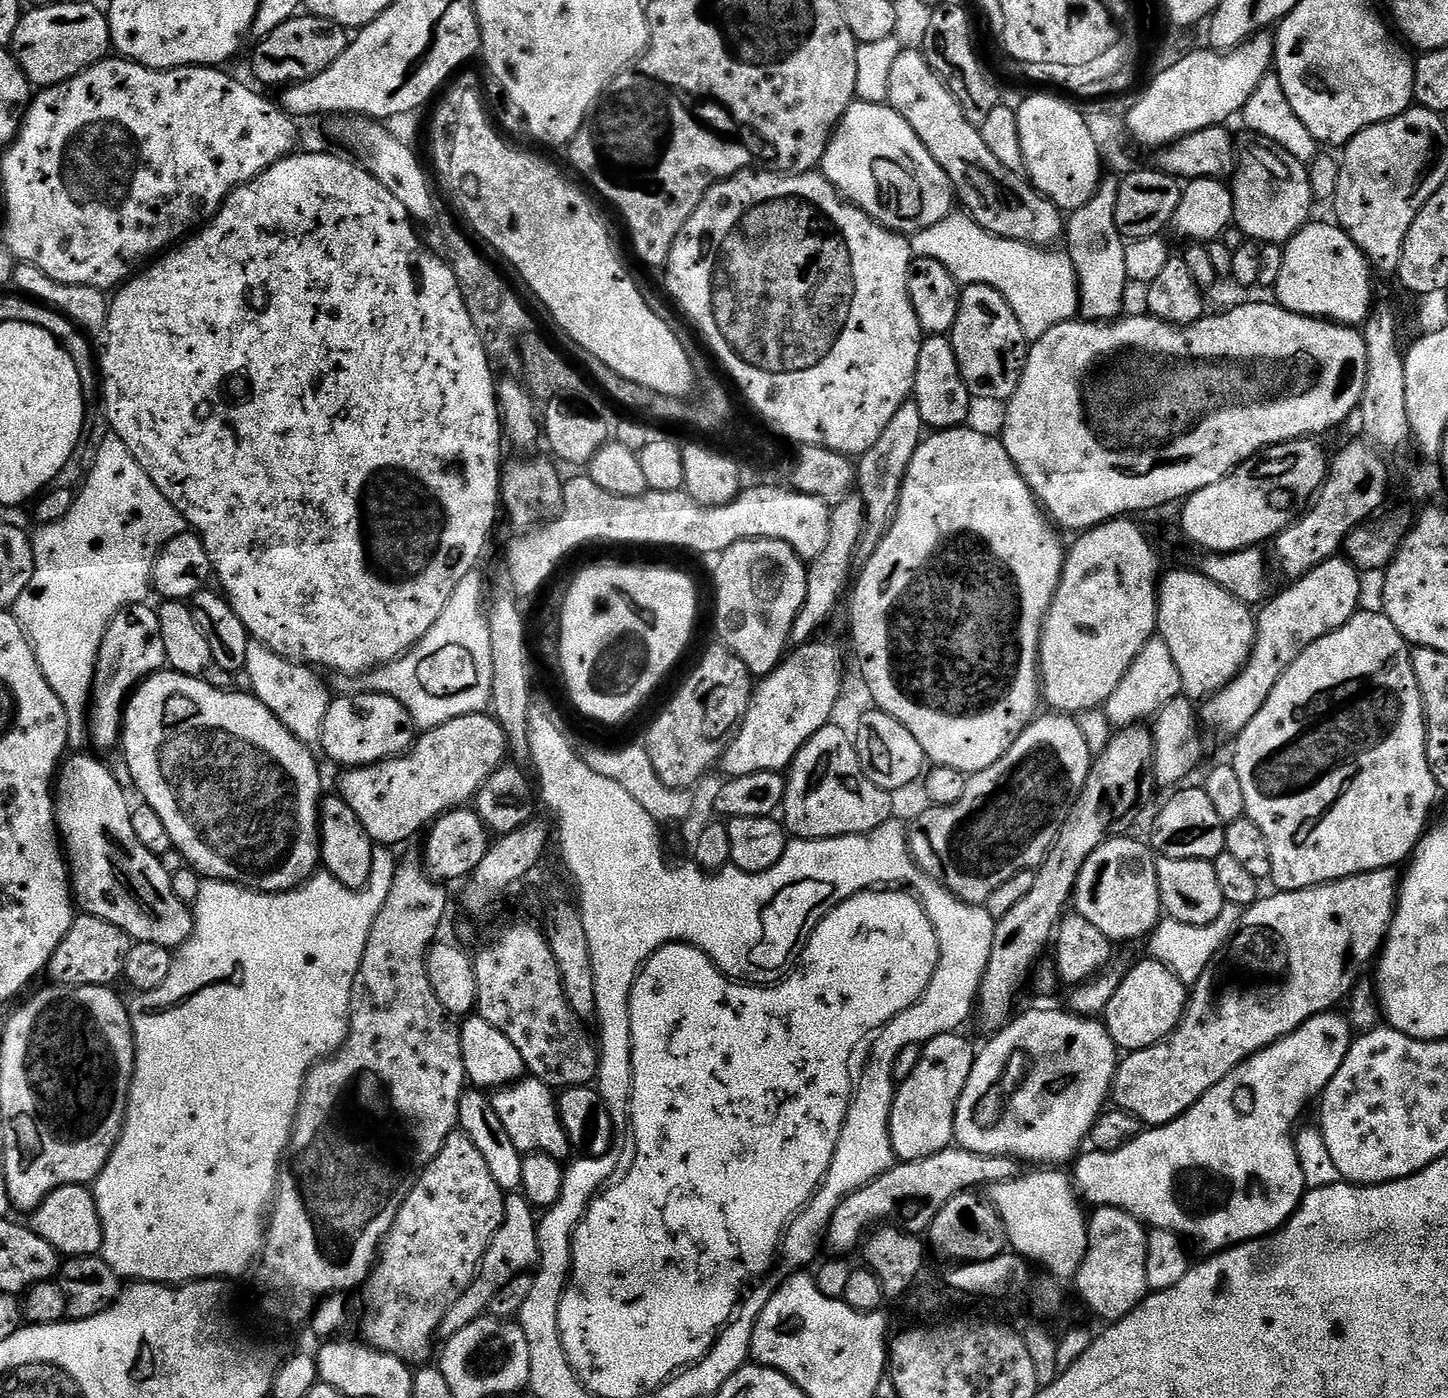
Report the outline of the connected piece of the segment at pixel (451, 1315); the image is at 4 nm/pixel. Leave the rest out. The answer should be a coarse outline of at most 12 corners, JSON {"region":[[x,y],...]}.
{"region":[[504,1198],[504,1221],[465,1292],[446,1310],[446,1342],[488,1312],[506,1282],[535,1269],[537,1213]]}

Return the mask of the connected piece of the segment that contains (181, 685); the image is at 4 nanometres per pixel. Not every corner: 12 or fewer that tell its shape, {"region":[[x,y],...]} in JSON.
{"region":[[161,670],[123,763],[201,877],[320,862],[316,760],[247,691]]}

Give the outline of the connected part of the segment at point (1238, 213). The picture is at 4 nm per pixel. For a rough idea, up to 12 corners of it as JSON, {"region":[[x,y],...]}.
{"region":[[1267,142],[1241,151],[1232,219],[1285,245],[1309,223],[1308,170]]}

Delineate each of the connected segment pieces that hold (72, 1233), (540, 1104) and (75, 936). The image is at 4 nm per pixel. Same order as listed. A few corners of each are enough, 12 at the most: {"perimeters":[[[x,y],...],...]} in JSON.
{"perimeters":[[[83,1184],[54,1190],[30,1227],[61,1257],[100,1256],[96,1197]],[[525,1078],[493,1091],[494,1114],[522,1154],[561,1162],[570,1145],[558,1096]],[[75,917],[46,969],[69,988],[112,986],[132,937]]]}

